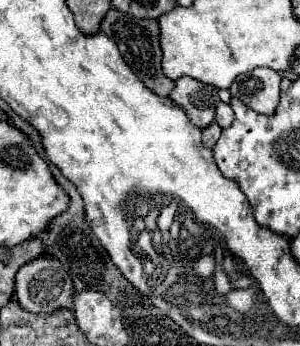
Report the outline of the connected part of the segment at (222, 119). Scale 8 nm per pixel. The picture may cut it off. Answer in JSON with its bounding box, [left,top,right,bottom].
[215,103,233,129]

